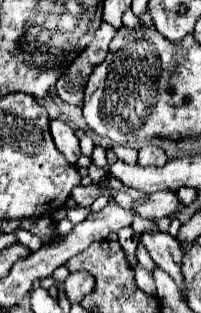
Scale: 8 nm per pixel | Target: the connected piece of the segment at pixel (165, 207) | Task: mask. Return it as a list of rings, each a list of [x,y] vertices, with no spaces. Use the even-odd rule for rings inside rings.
[[[159,191],[149,195],[149,201],[145,205],[139,205],[139,203],[133,203],[133,205],[141,217],[157,219],[157,217],[169,217],[171,213],[175,213],[179,207],[179,199],[171,191]]]

